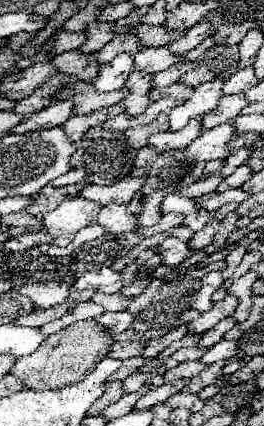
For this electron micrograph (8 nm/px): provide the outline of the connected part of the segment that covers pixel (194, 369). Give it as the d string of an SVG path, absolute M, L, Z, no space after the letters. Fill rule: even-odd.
M188 361L188 363L180 363L178 367L174 369L168 369L164 373L164 381L174 381L174 379L184 379L184 377L194 377L198 375L200 371L204 371L208 365L206 363L200 363L200 361Z

